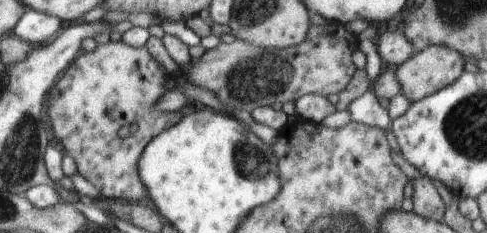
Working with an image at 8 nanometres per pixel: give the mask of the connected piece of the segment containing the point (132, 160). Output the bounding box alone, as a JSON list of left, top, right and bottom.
[45,41,183,202]

